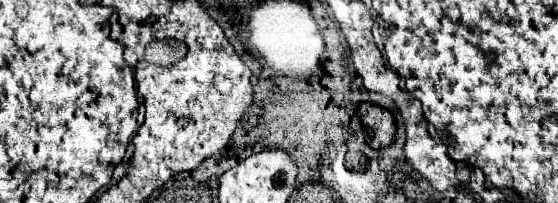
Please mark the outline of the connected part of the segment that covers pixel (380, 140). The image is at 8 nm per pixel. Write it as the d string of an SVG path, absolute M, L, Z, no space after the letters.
M362 103L358 107L358 113L362 117L366 141L372 149L384 149L394 143L396 121L388 109L380 105L372 105L372 103Z

